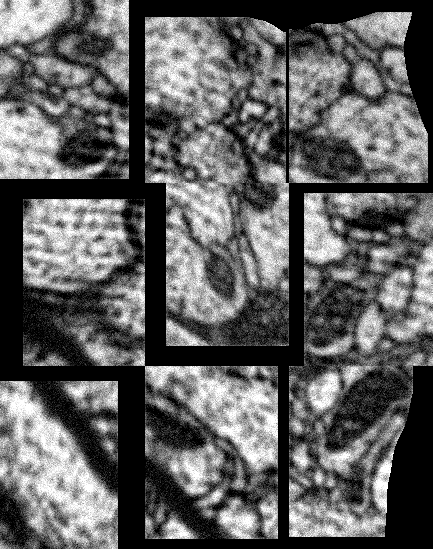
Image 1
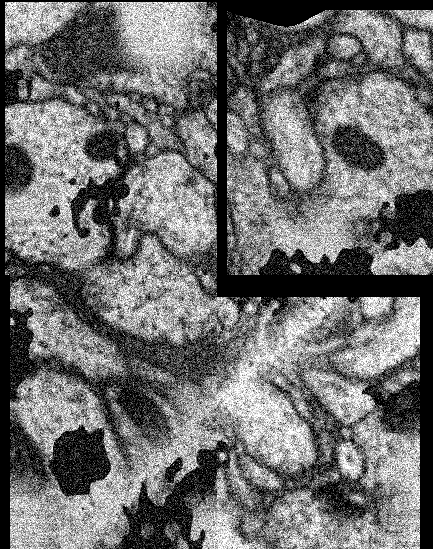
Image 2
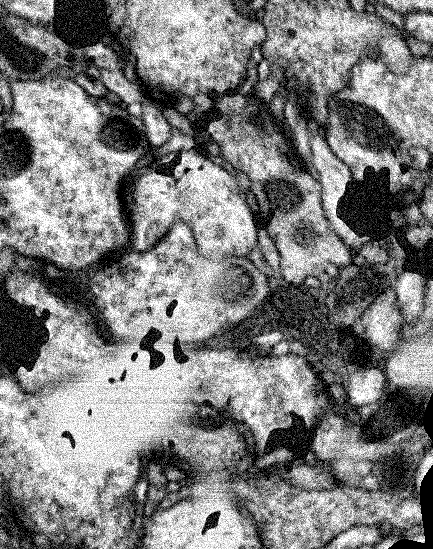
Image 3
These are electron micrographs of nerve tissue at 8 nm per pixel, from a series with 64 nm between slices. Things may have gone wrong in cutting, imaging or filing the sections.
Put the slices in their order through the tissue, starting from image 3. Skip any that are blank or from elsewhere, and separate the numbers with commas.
3, 1, 2

